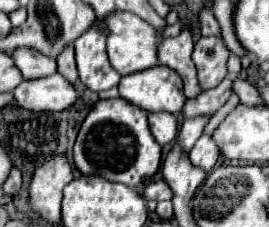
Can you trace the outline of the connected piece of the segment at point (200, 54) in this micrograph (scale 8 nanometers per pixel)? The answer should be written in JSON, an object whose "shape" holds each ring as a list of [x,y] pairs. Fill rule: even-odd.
{"shape":[[[219,36],[199,38],[193,50],[193,62],[199,72],[199,84],[203,90],[215,88],[227,74],[229,50]]]}

